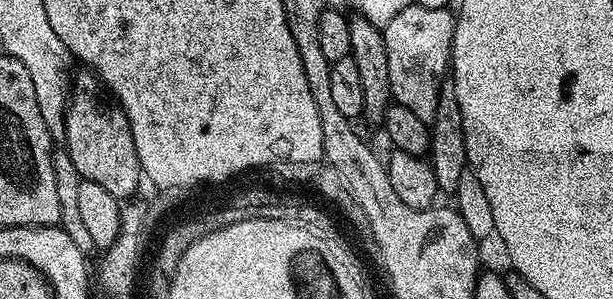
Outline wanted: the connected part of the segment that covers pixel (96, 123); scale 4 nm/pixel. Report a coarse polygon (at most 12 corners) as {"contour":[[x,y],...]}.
{"contour":[[98,74],[70,83],[63,121],[80,179],[130,199],[129,120]]}

